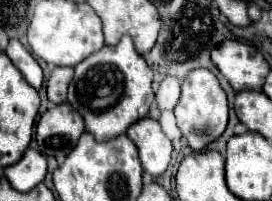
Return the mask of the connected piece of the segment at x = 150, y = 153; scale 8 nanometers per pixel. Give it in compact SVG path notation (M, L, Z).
M144 117L132 123L132 127L128 127L126 133L140 153L144 171L148 171L152 177L162 175L170 165L172 141L164 135L160 123L152 117Z

